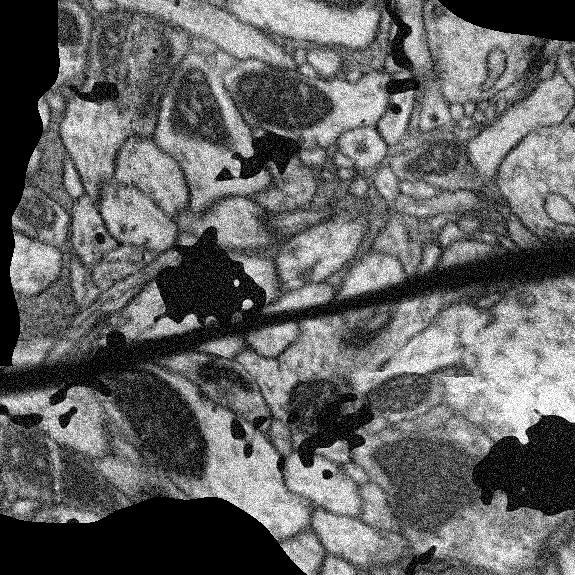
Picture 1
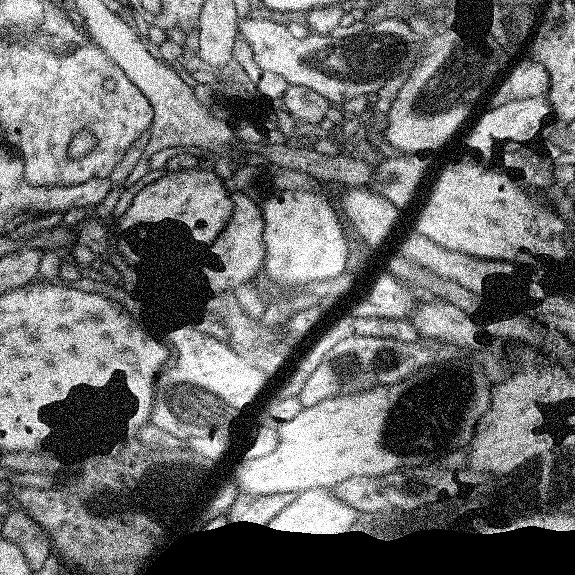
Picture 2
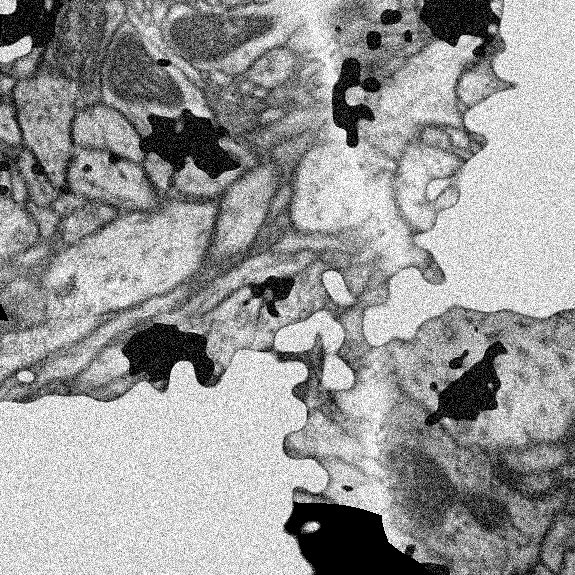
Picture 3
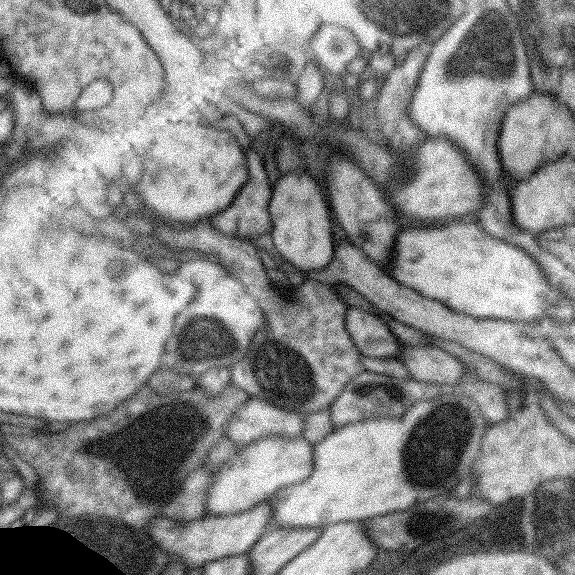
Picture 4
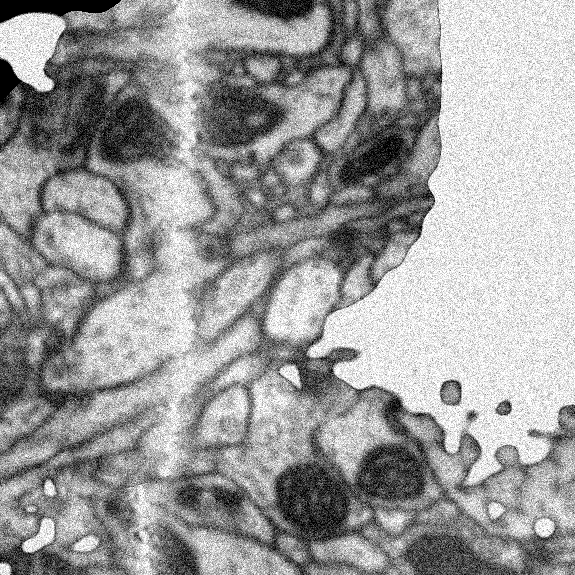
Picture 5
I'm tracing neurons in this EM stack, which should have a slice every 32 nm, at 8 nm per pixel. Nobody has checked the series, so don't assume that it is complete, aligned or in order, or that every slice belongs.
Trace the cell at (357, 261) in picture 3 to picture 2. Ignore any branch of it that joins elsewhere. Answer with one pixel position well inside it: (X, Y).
(250, 302)

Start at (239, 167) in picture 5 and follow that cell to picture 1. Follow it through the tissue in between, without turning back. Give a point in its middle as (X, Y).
(312, 159)

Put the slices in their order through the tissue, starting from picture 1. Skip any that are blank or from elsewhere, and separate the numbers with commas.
1, 4, 5, 2, 3

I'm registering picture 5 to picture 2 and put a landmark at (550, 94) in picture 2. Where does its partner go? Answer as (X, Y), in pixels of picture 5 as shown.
(42, 210)

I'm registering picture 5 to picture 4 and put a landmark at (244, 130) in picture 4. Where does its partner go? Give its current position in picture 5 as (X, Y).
(382, 231)

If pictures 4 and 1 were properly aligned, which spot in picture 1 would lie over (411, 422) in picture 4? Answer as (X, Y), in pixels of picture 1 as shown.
(193, 403)

